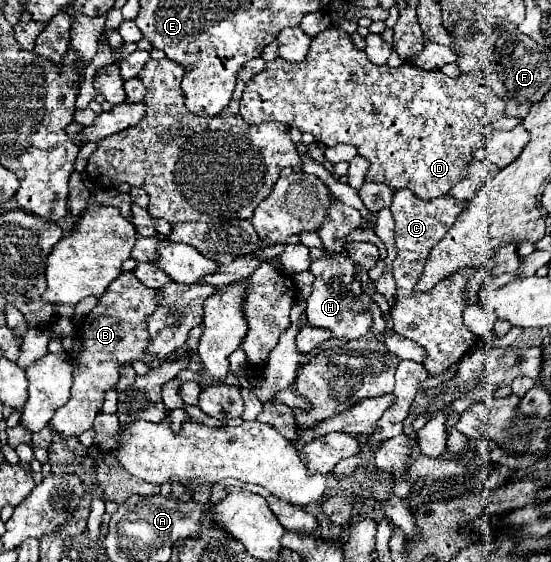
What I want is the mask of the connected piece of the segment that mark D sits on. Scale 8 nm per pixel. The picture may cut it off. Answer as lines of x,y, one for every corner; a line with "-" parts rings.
338,28
320,32
312,40
308,56
302,64
292,66
290,62
276,58
268,62
260,74
252,76
246,82
240,100
240,114
248,124
282,122
290,128
298,128
300,132
310,132
314,140
324,146
352,144
356,146
358,154
368,158
372,164
366,174
368,182
386,184
392,192
408,188
418,198
426,200
448,194
448,190
464,178
464,168
481,148
486,151
485,159
498,168
506,168
512,160
516,160
516,156
520,156
524,144
530,140
526,128
518,124
520,120
506,114
504,100
492,92
484,72
470,72
462,74
458,80
452,80
440,70
422,70
408,62
398,68
376,66
362,50
356,50
350,36

